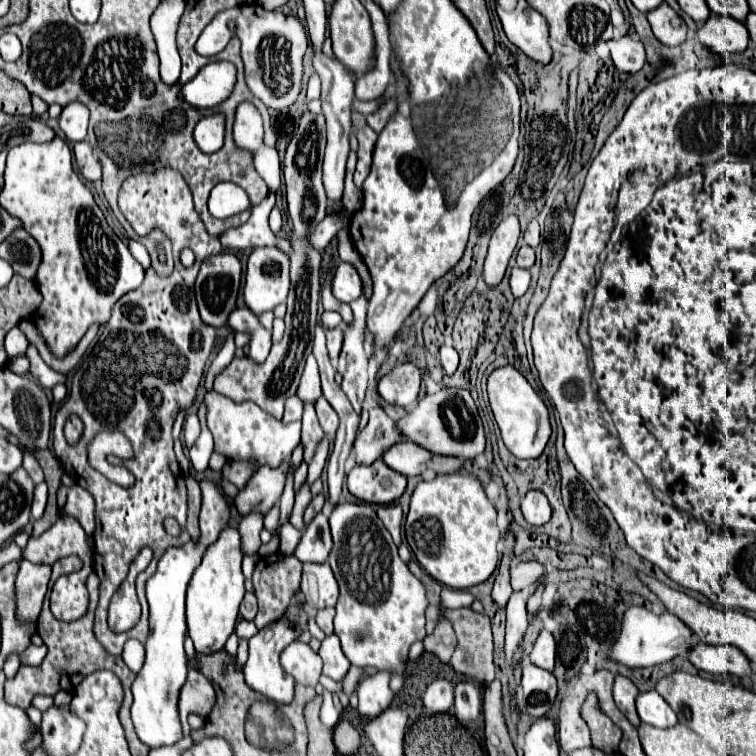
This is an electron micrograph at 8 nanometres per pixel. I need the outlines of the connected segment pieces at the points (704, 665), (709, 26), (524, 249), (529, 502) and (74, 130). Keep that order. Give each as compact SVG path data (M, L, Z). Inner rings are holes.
M695 644L691 652L687 652L689 662L711 674L735 674L735 676L751 676L751 664L743 652L735 646L709 646Z
M713 14L699 28L699 40L703 46L711 48L717 54L735 54L743 52L749 44L749 32L743 22L733 16Z
M523 244L517 252L517 266L521 268L531 268L535 264L535 250L527 244Z
M537 490L527 492L527 496L521 500L521 512L523 512L523 518L533 526L543 526L551 518L549 500L545 498L543 492L537 492Z
M79 102L67 104L59 116L59 126L65 132L67 140L71 142L85 140L87 124L89 124L89 108Z

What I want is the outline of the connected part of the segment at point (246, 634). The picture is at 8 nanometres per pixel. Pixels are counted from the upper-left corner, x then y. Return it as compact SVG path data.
M241 620L237 624L237 636L239 638L251 638L257 634L257 626L251 620Z

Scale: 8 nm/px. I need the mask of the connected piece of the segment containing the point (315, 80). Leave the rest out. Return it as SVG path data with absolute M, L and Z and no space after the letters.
M311 76L309 78L309 82L307 82L307 102L311 102L311 100L315 100L315 98L319 98L321 96L321 80L319 80L319 76Z

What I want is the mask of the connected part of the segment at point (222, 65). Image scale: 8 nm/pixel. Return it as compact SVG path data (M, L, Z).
M213 62L183 86L181 96L195 108L211 108L221 104L233 90L235 66L229 62Z

